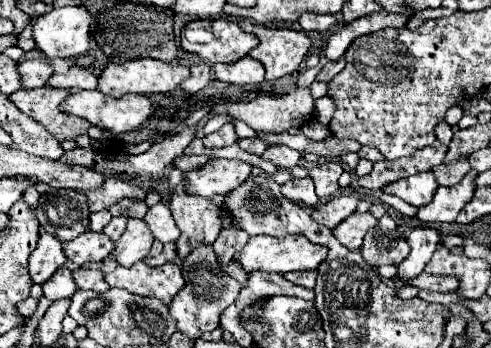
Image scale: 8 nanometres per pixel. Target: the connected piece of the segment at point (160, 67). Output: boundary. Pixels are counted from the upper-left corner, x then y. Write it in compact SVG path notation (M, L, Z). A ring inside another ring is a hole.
M155 58L129 60L125 64L109 64L99 76L99 90L109 96L125 96L125 94L159 94L175 90L183 80L191 76L191 70L181 64L169 64ZM113 74L111 82L105 82L107 76Z

